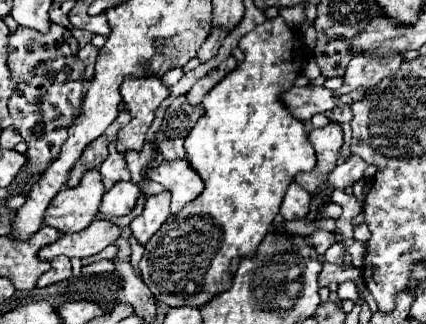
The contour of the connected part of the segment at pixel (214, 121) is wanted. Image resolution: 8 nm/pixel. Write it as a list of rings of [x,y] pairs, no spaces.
[[[276,16],[248,32],[238,46],[246,56],[244,62],[206,94],[206,114],[198,120],[184,142],[188,162],[202,178],[204,192],[186,204],[190,212],[170,216],[166,224],[162,224],[162,228],[144,246],[144,256],[140,260],[140,276],[144,284],[152,290],[160,304],[170,308],[202,308],[214,296],[230,288],[230,278],[236,272],[234,262],[256,256],[260,242],[280,212],[286,188],[292,184],[298,172],[310,172],[316,164],[316,154],[308,142],[304,124],[290,116],[290,112],[278,100],[280,94],[288,90],[302,72],[304,60],[298,36],[280,16]]]

